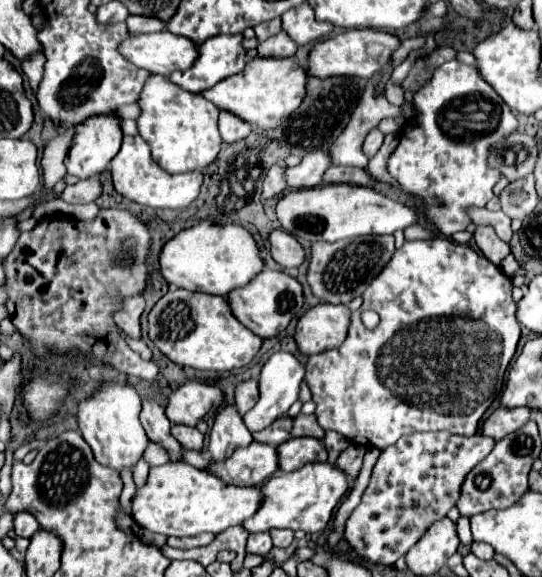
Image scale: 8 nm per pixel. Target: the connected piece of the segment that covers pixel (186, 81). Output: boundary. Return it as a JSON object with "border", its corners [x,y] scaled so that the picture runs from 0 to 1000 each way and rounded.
{"border":[[[446,61],[387,64],[365,81],[365,102],[343,123],[325,123],[314,137],[343,158],[373,161],[402,140],[443,127],[454,109],[454,85],[443,78]]]}

